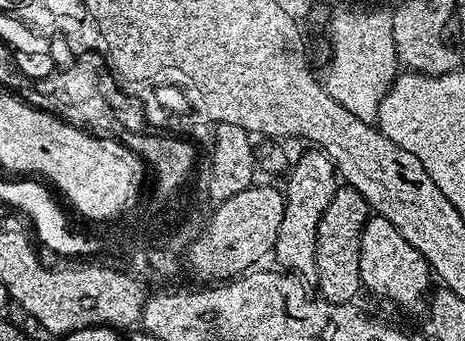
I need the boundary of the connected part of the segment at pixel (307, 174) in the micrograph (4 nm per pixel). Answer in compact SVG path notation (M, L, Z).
M308 150L296 160L296 165L288 172L288 185L283 185L284 217L282 226L278 226L278 238L274 257L281 269L287 270L301 278L308 278L316 271L316 235L318 222L330 206L338 187L338 173L332 160L319 150Z

